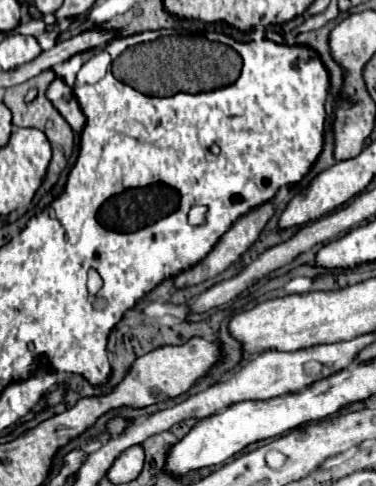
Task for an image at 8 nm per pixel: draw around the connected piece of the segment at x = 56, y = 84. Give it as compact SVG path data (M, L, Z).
M55 79L47 91L45 91L47 99L53 103L53 107L63 115L63 119L75 129L81 131L85 125L85 115L73 95L73 89L69 85L65 85L61 79Z

